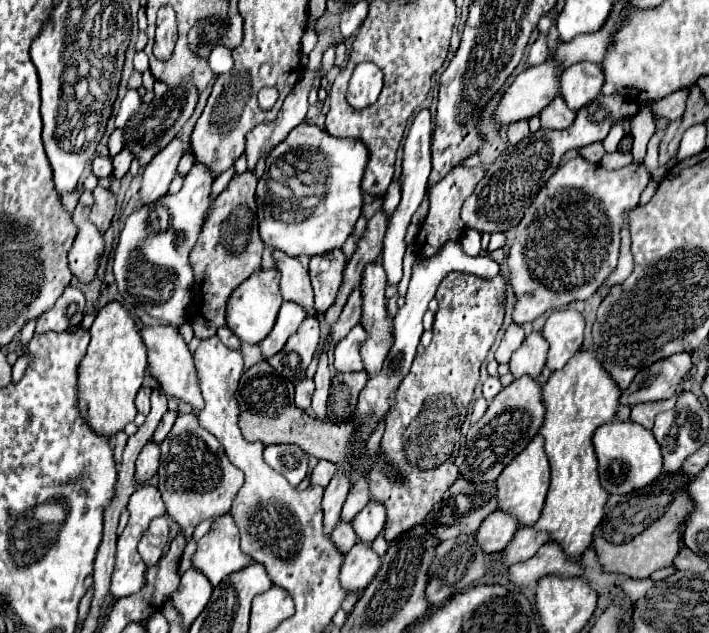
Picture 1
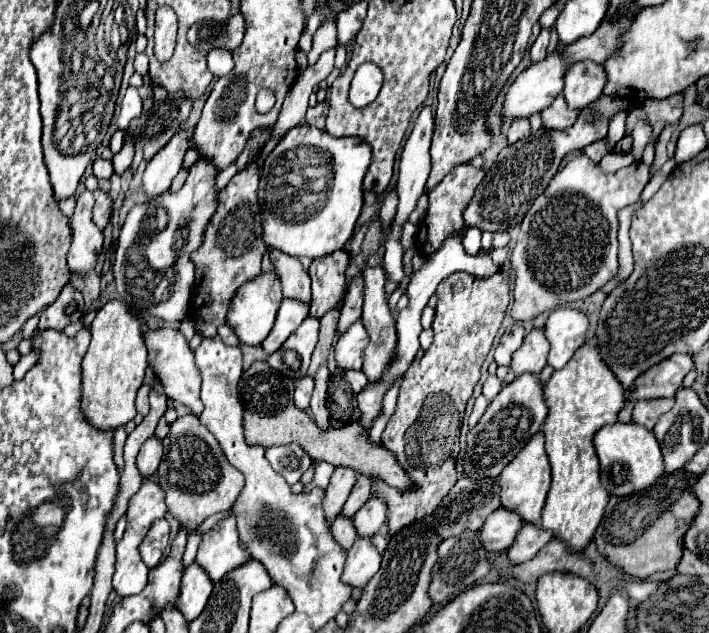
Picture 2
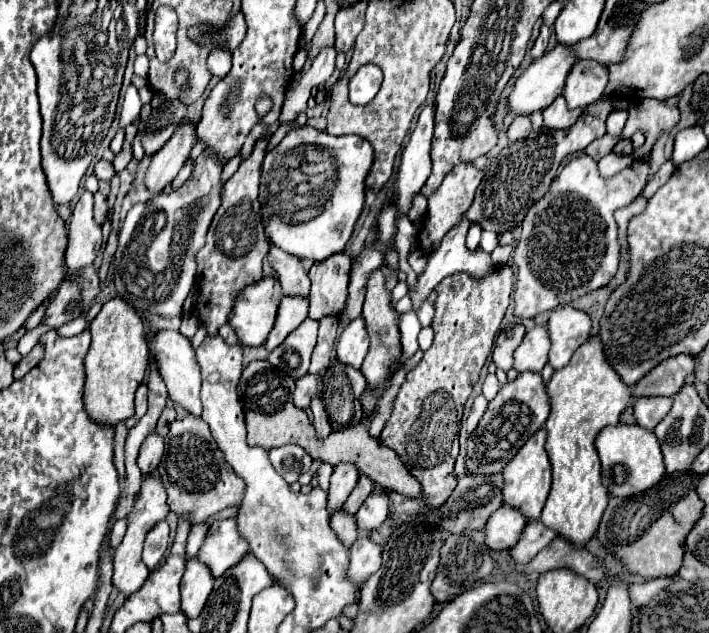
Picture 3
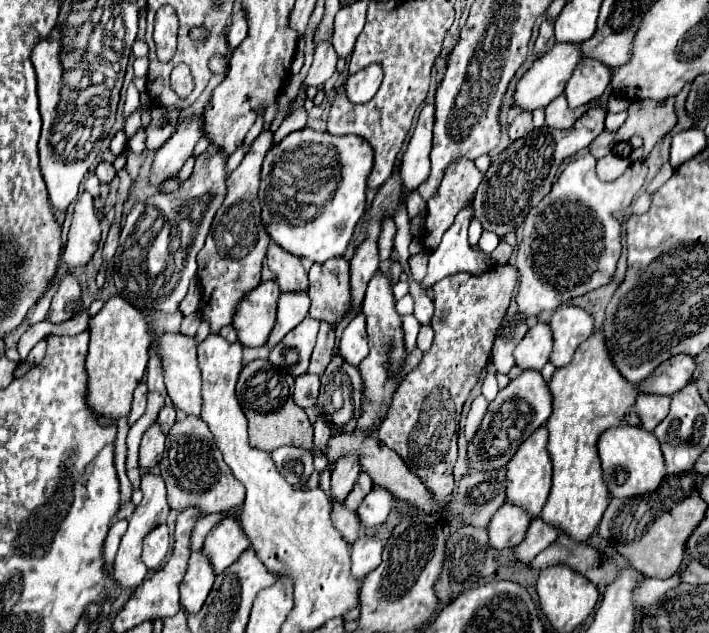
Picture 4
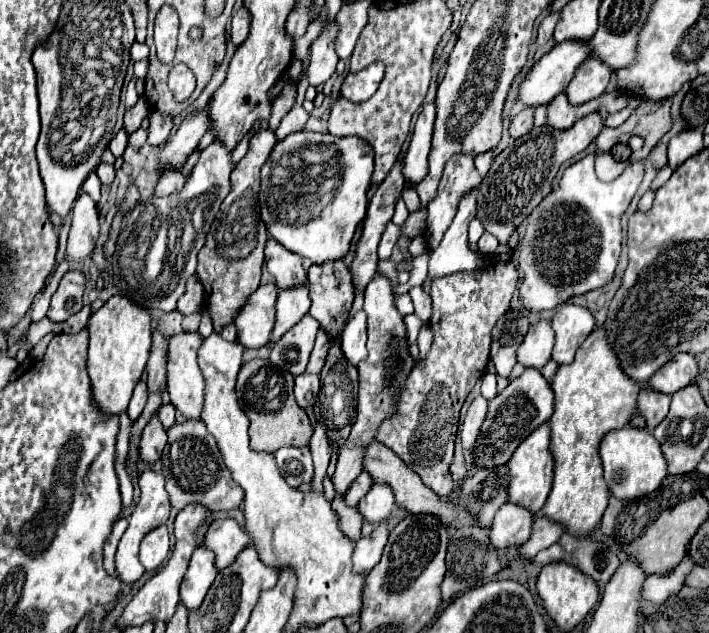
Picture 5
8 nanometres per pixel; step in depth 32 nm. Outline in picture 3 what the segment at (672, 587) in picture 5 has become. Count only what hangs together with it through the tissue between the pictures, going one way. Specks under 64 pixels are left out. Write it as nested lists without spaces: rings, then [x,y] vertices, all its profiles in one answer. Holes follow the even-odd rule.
[[[656,578],[656,580],[648,580],[648,582],[640,582],[640,584],[632,584],[630,586],[630,596],[632,596],[632,604],[638,608],[640,604],[648,604],[662,588],[670,586],[672,578]]]

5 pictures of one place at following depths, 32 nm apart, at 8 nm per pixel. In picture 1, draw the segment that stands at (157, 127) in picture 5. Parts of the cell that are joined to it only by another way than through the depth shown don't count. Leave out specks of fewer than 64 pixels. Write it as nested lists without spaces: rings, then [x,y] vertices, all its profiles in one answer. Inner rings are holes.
[[[168,88],[162,98],[154,98],[152,102],[144,102],[140,110],[130,116],[124,126],[124,148],[128,148],[134,158],[140,160],[140,166],[146,166],[160,150],[164,150],[172,138],[182,130],[186,120],[192,116],[198,102],[196,88]]]

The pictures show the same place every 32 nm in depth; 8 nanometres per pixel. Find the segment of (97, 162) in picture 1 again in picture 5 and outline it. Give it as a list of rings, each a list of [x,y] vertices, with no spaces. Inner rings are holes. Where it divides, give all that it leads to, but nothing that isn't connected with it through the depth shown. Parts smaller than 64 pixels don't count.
[[[104,162],[96,168],[96,174],[98,174],[98,178],[100,178],[102,184],[112,184],[112,180],[114,180],[114,176],[116,176],[114,166],[112,166],[112,164],[104,164]]]

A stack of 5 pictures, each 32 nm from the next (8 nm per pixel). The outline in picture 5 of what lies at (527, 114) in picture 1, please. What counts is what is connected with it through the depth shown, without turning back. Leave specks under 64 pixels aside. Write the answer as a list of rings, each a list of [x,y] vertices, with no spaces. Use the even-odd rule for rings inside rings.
[[[562,42],[562,44],[556,44],[548,54],[544,54],[532,68],[530,72],[526,74],[526,78],[520,82],[520,88],[518,88],[518,100],[524,104],[524,106],[530,106],[530,108],[536,108],[536,106],[546,106],[552,102],[554,96],[562,94],[568,86],[568,82],[572,80],[578,64],[588,58],[588,48],[586,48],[586,42]]]

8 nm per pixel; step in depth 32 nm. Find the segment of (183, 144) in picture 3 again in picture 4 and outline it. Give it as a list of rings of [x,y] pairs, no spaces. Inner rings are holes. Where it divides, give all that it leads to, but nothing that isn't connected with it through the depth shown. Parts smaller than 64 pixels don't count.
[[[202,116],[182,120],[170,140],[156,152],[150,170],[150,184],[154,188],[158,188],[168,176],[176,176],[180,172],[180,168],[192,156],[192,150],[202,136],[200,128]]]

